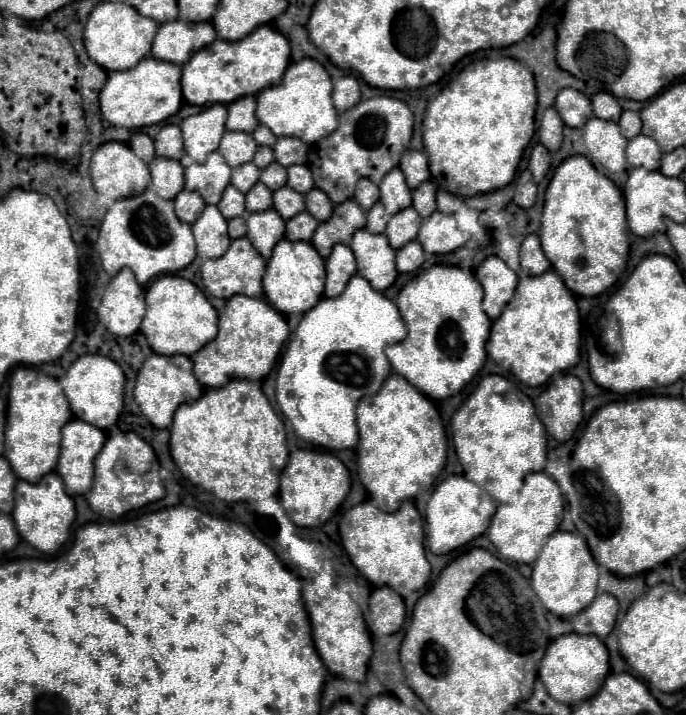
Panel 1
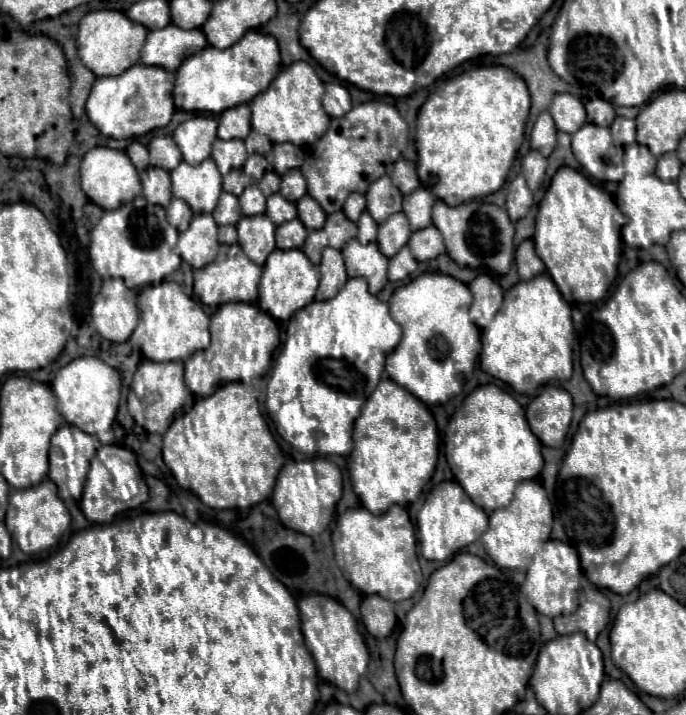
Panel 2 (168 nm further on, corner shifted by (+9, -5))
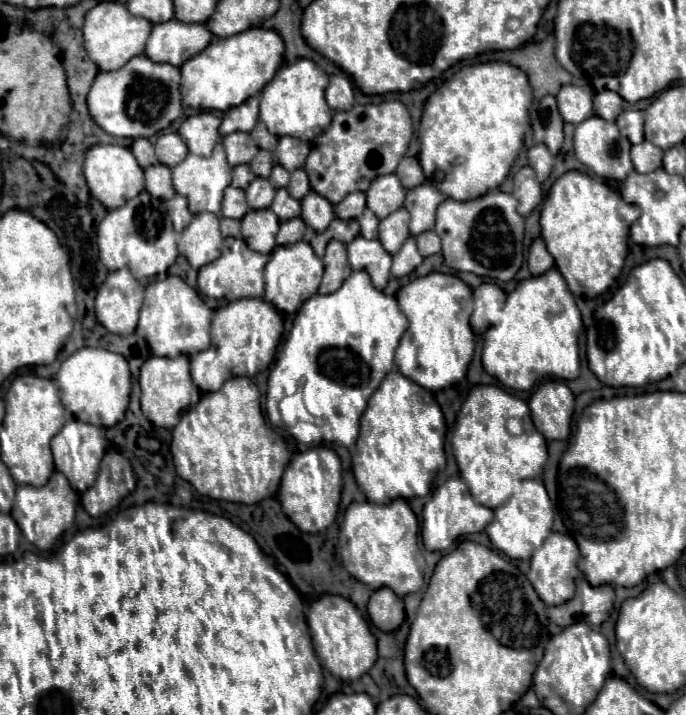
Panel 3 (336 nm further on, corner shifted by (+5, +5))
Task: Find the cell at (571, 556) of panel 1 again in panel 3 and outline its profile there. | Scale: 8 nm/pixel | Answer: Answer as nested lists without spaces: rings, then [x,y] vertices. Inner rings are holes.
[[[550,533],[548,539],[544,541],[544,545],[540,549],[536,549],[536,553],[532,555],[528,581],[532,583],[538,597],[546,605],[562,605],[574,597],[574,579],[578,573],[578,567],[576,567],[578,555],[580,553],[578,553],[576,541],[572,541],[570,535],[562,535],[562,533]]]

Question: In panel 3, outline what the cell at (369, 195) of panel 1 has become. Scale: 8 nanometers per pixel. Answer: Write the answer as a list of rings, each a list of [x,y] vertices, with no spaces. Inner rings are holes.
[[[362,191],[350,193],[348,197],[344,197],[344,201],[340,201],[340,205],[334,207],[336,209],[336,217],[348,221],[348,219],[358,219],[362,217],[364,209],[366,209],[366,195]]]

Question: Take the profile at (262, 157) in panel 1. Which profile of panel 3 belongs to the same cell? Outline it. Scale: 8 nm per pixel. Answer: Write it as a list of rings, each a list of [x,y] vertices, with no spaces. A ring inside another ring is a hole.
[[[260,149],[260,151],[256,153],[256,157],[250,161],[250,169],[252,169],[254,175],[266,179],[266,177],[270,175],[270,171],[272,171],[272,153]]]

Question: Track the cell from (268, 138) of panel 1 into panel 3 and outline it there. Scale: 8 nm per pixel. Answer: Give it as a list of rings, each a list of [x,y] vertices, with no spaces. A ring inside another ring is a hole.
[[[258,121],[258,125],[254,127],[254,131],[252,131],[250,135],[254,137],[254,141],[256,141],[256,145],[258,145],[260,149],[274,151],[274,149],[276,149],[276,145],[278,145],[278,137],[276,137],[276,135],[272,135],[272,133],[266,129],[266,125],[264,125],[262,121]]]

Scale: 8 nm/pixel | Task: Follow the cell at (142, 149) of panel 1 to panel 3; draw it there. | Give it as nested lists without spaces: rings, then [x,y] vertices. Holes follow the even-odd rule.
[[[134,139],[132,143],[132,153],[138,159],[138,165],[142,169],[146,169],[148,165],[156,165],[156,153],[154,153],[154,145],[148,139]]]

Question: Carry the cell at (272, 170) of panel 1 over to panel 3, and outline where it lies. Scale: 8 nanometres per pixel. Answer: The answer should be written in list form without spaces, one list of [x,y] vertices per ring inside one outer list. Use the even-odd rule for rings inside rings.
[[[276,165],[276,167],[272,169],[272,173],[270,173],[270,179],[268,179],[268,181],[272,181],[272,185],[274,185],[276,189],[286,187],[286,185],[288,185],[288,181],[290,181],[290,173],[288,173],[284,167]]]

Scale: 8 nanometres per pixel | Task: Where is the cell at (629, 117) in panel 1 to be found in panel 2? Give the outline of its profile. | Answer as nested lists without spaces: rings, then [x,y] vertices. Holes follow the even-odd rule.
[[[616,117],[614,123],[610,125],[610,133],[612,133],[614,145],[626,147],[636,141],[636,121],[626,117]]]

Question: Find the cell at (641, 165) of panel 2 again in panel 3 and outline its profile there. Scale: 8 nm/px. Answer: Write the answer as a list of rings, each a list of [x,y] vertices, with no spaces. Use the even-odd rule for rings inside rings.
[[[642,141],[642,143],[632,147],[630,155],[632,155],[634,169],[638,173],[650,173],[650,171],[656,171],[658,167],[662,167],[664,151],[656,145],[652,145],[650,141]]]

